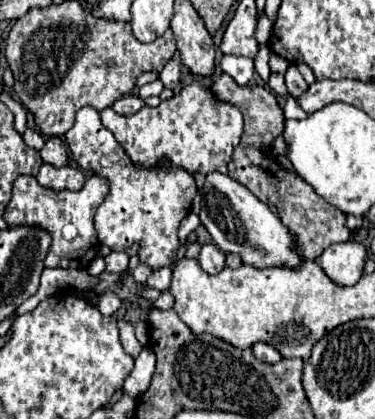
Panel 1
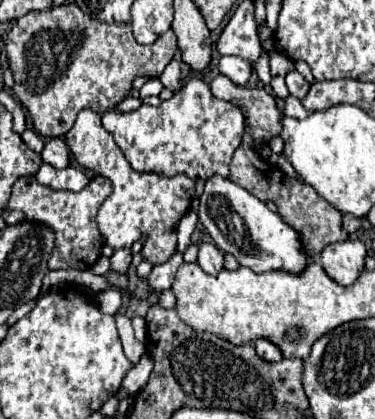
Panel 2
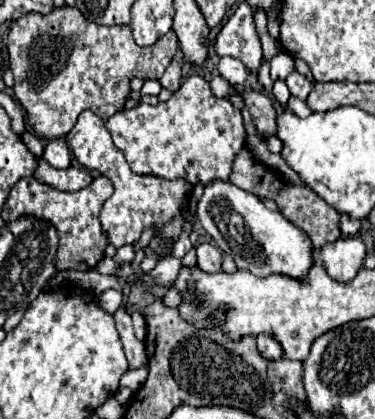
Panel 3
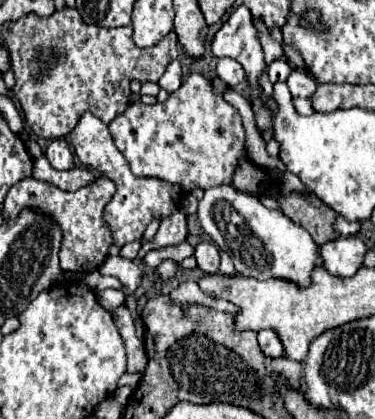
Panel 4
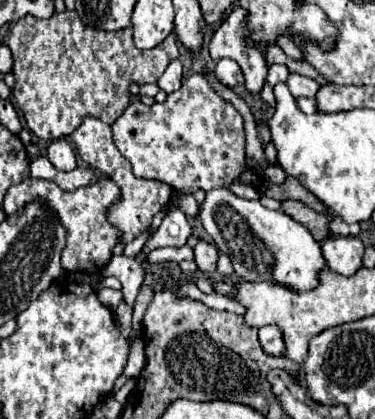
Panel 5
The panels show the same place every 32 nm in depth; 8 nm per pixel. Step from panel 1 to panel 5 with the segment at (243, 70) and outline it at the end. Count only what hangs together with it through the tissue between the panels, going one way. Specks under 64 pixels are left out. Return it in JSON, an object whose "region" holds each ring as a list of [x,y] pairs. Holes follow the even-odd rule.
{"region":[[[222,58],[222,60],[216,64],[214,74],[216,74],[218,80],[220,80],[224,86],[228,86],[228,88],[236,88],[238,84],[244,82],[244,76],[242,76],[240,66],[238,66],[234,60],[230,60],[230,58]]]}

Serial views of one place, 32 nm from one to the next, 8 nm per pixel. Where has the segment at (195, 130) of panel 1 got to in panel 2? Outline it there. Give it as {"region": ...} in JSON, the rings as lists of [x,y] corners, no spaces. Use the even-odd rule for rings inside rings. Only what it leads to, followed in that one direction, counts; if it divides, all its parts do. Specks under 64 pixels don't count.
{"region":[[[198,76],[190,78],[178,92],[174,92],[170,100],[160,102],[158,106],[142,104],[138,110],[124,114],[106,112],[102,116],[102,124],[114,136],[114,142],[124,152],[126,160],[136,172],[156,172],[170,178],[176,174],[186,174],[192,180],[202,178],[204,182],[208,180],[208,176],[228,176],[232,156],[244,136],[244,116],[240,108],[228,104],[226,100],[216,100],[210,92],[210,86]]]}

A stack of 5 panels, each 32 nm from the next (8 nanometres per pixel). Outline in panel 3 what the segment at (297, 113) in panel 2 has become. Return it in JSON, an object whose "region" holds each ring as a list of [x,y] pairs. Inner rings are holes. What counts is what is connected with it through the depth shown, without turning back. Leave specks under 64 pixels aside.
{"region":[[[292,96],[292,98],[290,98],[288,106],[292,108],[292,112],[294,112],[294,114],[298,114],[298,116],[302,116],[302,118],[312,114],[312,110],[308,108],[308,102],[306,102],[306,100],[300,100],[300,98],[296,98],[296,96]]]}

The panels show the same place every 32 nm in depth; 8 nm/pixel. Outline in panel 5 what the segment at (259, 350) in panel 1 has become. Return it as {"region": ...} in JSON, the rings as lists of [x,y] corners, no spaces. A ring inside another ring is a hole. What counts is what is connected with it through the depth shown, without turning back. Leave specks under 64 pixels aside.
{"region":[[[268,324],[264,328],[260,328],[258,332],[258,338],[260,338],[260,344],[264,348],[266,354],[272,354],[272,356],[284,356],[284,340],[282,340],[282,332],[280,328],[276,328],[276,324]]]}

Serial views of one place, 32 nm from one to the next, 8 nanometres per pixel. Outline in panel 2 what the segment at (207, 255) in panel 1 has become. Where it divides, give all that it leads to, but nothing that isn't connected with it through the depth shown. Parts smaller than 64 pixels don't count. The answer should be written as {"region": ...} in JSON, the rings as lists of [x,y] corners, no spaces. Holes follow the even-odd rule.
{"region":[[[200,244],[198,252],[198,266],[208,274],[218,274],[224,264],[224,252],[214,244]]]}

